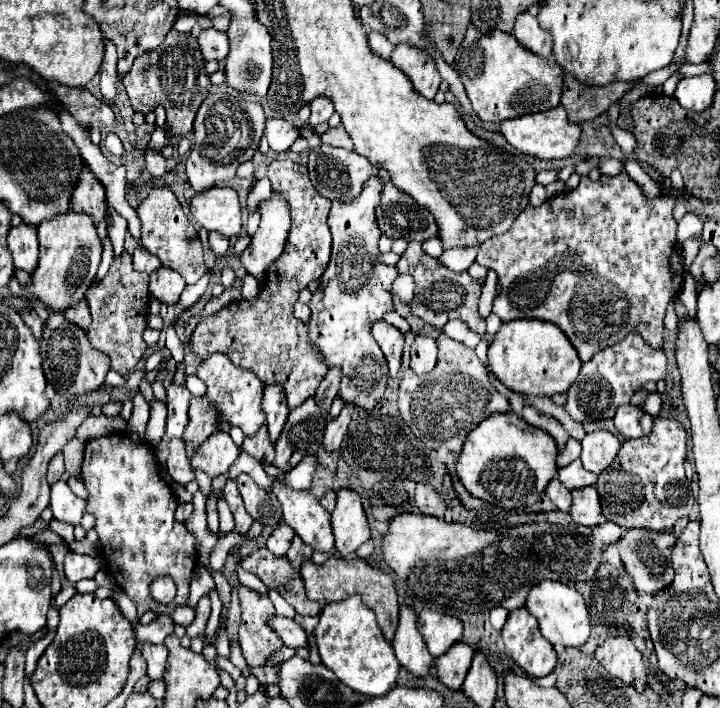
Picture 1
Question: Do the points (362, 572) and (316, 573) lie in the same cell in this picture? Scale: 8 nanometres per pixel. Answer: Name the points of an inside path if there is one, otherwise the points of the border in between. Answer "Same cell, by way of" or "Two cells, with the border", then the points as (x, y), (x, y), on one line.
Same cell, by way of (336, 579)

